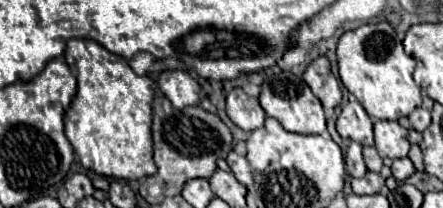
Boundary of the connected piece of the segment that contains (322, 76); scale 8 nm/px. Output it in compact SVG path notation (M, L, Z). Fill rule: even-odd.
M318 57L308 65L304 73L304 81L312 89L312 93L322 101L324 109L334 109L340 103L342 91L338 79L332 75L330 63L324 57Z

